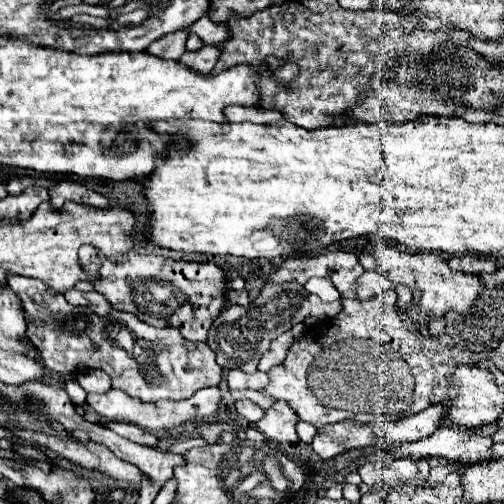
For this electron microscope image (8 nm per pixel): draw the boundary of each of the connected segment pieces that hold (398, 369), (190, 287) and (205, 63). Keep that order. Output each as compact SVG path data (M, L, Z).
M345 270L345 274L347 274L347 276L329 274L329 276L333 276L333 278L329 278L329 280L335 284L335 288L337 288L337 290L341 292L341 296L343 296L343 312L341 312L337 318L333 318L333 320L329 320L329 322L325 322L325 324L319 324L319 326L317 326L317 332L311 332L311 330L309 330L307 336L303 336L299 342L295 342L295 344L289 348L285 362L279 364L279 366L273 366L273 368L267 372L267 374L269 374L269 386L265 386L265 390L261 390L265 396L271 396L271 398L275 398L275 400L285 400L285 402L295 410L295 414L297 414L301 420L305 420L305 422L309 422L309 424L321 428L321 426L325 426L325 424L341 422L341 420L355 420L355 422L361 422L361 424L377 424L377 422L395 422L395 420L413 416L413 414L417 414L417 412L429 408L433 402L441 402L441 400L445 400L445 398L449 398L449 396L455 394L455 390L449 386L449 378L451 378L451 374L455 372L455 368L457 368L459 364L475 364L475 362L485 360L485 358L491 354L489 350L487 350L487 352L471 352L471 350L465 350L465 348L461 348L459 344L455 344L453 338L449 338L449 336L445 336L445 334L441 334L441 336L425 336L425 332L417 330L417 328L407 328L407 324L401 320L401 314L399 314L397 308L395 308L395 302L397 302L397 294L395 294L395 292L385 292L383 296L373 296L373 298L369 298L367 302L359 302L359 300L353 302L353 288L355 288L355 286L353 286L353 274L351 274L351 270Z
M81 246L79 262L89 274L89 282L95 292L103 294L115 310L131 312L143 322L165 328L177 328L189 342L207 342L207 332L213 320L227 308L229 280L227 272L213 262L177 262L163 256L145 254L121 254L115 262L109 262L105 254L99 254L95 246Z
M203 46L197 52L185 52L179 62L183 66L189 66L191 70L197 70L199 74L209 74L219 58L219 48L215 46Z

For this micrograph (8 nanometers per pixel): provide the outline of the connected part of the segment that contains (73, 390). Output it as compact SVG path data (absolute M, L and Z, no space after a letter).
M69 380L69 382L65 382L65 390L67 390L67 394L69 394L69 398L71 398L71 402L73 404L83 404L85 402L85 390L79 386L79 382L77 380Z

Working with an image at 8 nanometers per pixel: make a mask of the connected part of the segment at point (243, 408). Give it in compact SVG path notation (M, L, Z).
M239 400L235 402L235 410L249 422L249 424L255 424L259 422L263 416L265 416L265 410L261 406L257 406L255 402L251 400Z

